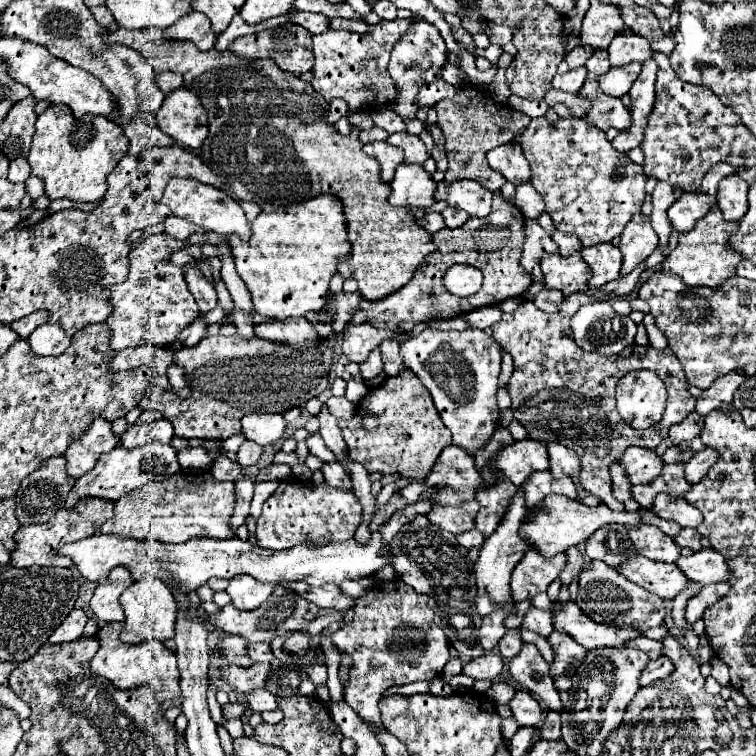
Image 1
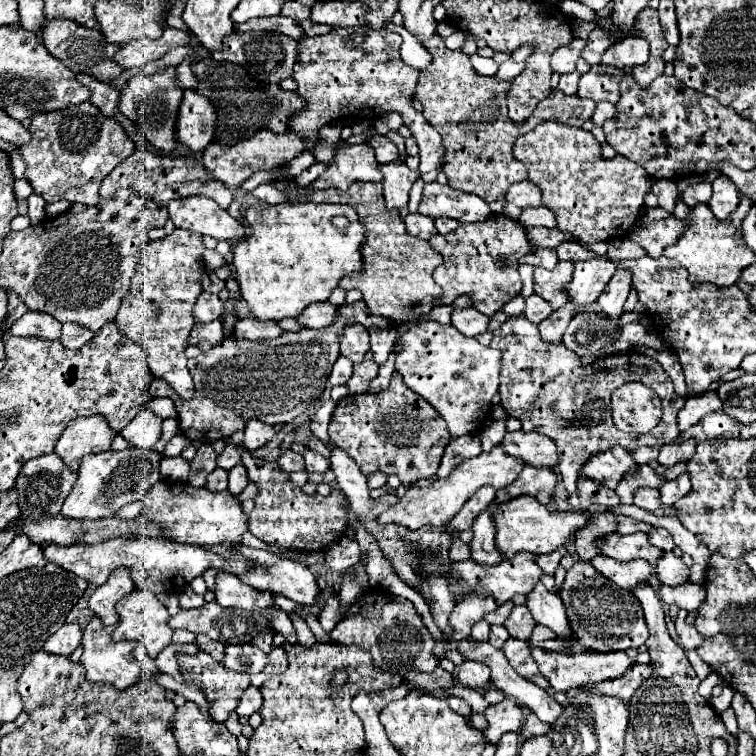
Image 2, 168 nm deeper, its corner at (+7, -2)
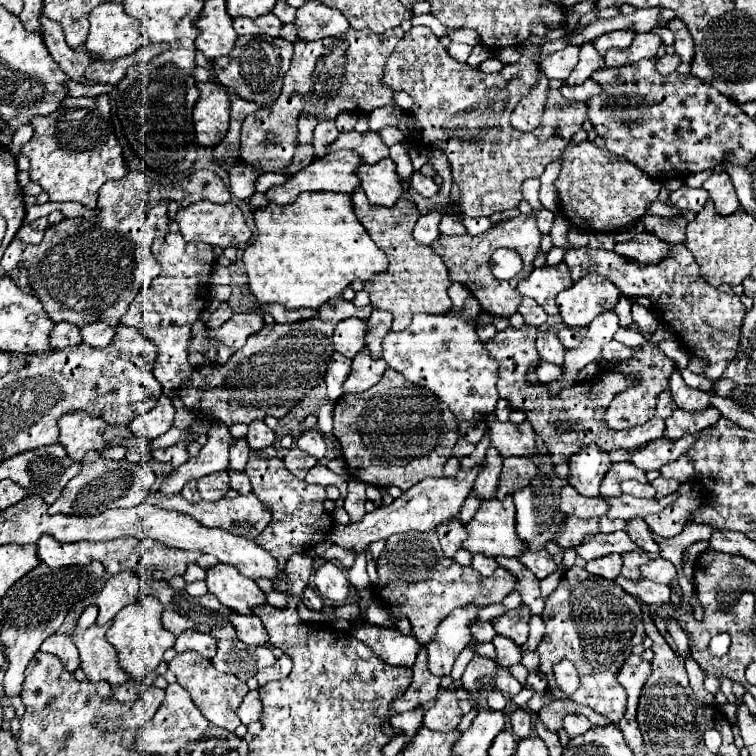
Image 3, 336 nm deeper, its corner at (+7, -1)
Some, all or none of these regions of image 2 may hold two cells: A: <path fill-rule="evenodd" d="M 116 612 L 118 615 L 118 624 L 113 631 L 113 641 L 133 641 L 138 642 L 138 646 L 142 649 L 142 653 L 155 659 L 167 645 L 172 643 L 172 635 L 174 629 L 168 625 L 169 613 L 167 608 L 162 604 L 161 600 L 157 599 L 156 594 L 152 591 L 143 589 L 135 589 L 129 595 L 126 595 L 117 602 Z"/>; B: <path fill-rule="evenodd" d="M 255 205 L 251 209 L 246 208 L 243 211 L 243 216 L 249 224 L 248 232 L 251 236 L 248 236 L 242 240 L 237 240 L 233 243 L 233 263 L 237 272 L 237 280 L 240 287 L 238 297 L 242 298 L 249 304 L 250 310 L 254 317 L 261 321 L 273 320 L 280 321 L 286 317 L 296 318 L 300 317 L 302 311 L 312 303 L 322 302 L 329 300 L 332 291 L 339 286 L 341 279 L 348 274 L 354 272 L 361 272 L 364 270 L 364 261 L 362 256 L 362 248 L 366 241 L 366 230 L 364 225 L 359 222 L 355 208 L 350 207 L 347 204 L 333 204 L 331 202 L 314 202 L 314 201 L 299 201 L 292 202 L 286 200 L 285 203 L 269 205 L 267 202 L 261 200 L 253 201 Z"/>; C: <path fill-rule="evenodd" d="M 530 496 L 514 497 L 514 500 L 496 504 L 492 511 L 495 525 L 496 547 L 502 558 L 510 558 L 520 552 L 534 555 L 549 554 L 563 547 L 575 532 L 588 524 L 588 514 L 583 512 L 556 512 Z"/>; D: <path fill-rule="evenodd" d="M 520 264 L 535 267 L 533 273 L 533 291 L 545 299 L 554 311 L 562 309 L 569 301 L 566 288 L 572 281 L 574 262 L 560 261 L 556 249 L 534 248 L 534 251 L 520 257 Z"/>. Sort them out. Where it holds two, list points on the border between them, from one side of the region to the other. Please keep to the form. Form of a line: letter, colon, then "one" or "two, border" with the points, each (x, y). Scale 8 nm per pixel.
A: one
B: one
C: one
D: two, border (559, 260), (552, 268), (547, 269), (543, 266), (535, 268)

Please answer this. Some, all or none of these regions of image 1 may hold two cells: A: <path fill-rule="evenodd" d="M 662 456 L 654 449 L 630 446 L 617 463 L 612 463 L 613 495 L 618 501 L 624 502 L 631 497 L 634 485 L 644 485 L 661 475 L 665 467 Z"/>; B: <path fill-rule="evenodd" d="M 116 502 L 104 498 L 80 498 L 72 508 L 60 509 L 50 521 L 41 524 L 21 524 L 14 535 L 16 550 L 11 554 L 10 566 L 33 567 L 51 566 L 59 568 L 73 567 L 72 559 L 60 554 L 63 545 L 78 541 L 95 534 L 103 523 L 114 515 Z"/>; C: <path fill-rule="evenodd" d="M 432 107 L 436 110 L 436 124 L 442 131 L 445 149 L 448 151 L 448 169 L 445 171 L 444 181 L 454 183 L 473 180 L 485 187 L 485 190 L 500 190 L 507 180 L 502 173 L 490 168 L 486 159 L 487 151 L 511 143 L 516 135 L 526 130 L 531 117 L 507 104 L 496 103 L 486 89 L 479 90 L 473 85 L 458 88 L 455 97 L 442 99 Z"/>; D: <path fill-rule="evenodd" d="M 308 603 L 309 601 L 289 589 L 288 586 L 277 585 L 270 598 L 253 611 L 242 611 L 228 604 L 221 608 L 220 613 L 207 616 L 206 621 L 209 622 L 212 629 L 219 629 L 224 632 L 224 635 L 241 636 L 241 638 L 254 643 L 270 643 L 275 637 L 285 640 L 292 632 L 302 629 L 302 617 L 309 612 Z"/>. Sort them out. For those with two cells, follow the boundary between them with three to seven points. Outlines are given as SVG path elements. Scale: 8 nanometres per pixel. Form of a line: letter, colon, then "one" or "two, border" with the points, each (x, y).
A: two, border (618, 462), (623, 465), (632, 486)
B: one
C: one
D: one

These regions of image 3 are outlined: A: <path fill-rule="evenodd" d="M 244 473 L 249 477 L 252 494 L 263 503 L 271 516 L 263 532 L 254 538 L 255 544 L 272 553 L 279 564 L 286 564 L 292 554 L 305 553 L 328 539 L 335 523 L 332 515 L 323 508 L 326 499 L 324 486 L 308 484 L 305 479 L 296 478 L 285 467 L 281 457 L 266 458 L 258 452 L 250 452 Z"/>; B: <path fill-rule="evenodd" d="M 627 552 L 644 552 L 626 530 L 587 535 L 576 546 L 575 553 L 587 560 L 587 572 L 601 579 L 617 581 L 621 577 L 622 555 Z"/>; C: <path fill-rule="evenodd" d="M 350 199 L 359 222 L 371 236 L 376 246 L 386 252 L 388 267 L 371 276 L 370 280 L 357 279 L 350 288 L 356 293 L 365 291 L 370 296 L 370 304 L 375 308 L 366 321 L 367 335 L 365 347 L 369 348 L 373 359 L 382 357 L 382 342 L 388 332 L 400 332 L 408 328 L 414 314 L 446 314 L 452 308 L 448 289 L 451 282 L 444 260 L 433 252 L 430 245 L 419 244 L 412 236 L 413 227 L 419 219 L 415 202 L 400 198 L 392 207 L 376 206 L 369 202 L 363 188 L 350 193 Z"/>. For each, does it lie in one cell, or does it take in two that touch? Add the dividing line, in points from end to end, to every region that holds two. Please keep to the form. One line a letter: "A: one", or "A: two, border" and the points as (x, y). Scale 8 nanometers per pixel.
A: one
B: two, border (621, 555), (619, 553), (609, 553), (600, 557), (594, 557), (588, 561)
C: two, border (375, 309), (383, 309), (390, 313), (390, 328), (392, 330)

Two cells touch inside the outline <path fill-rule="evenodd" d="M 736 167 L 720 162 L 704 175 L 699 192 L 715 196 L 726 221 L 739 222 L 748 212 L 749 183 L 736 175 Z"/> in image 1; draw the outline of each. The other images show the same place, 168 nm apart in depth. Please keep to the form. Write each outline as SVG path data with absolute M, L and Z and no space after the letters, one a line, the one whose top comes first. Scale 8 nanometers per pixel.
M720 162L716 166L713 166L711 170L708 170L704 175L699 192L715 196L717 195L717 187L721 179L736 174L736 167L733 167L729 163Z
M734 174L720 180L715 199L726 221L739 222L748 212L748 189L749 183L745 183L740 175Z

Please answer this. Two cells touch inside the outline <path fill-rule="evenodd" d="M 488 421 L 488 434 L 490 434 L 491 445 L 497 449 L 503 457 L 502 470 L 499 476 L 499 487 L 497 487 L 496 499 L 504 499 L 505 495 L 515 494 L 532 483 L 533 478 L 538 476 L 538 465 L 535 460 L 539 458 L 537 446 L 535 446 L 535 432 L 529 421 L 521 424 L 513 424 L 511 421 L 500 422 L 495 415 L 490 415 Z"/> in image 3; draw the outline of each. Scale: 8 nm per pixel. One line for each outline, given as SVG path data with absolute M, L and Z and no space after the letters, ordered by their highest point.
M490 415L488 434L491 445L497 449L501 457L522 457L522 459L537 460L539 454L535 446L535 432L529 421L513 424L511 421L500 422L495 415Z
M515 456L504 458L496 499L504 499L505 495L523 490L532 483L535 476L538 476L538 465L535 460Z

